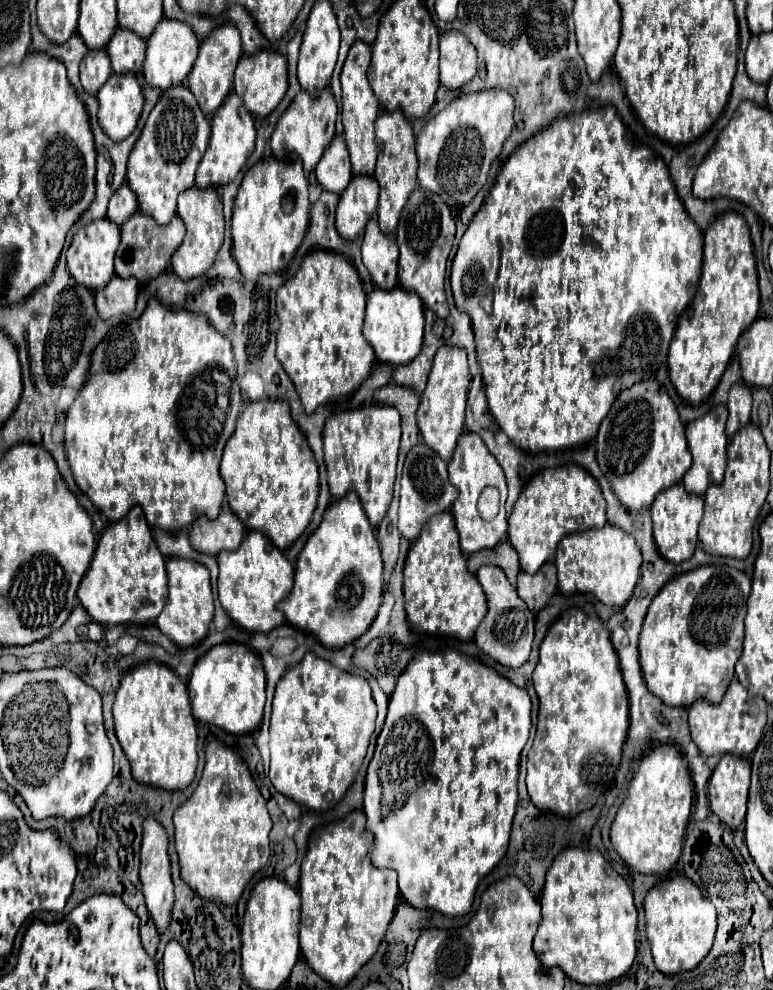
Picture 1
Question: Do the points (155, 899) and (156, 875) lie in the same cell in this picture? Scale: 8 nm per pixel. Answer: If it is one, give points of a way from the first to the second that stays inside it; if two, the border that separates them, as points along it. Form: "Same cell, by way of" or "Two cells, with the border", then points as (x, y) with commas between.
Same cell, by way of (157, 887)

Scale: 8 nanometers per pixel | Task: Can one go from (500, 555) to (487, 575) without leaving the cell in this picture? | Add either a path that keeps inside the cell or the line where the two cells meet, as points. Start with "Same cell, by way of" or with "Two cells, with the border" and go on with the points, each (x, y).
Two cells, with the border (476, 575), (476, 572), (482, 566), (496, 565), (502, 568), (508, 582), (512, 586), (516, 586)

